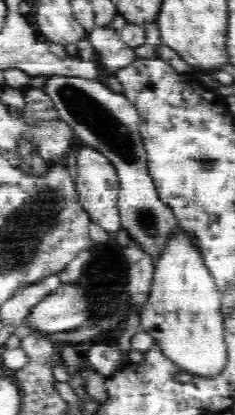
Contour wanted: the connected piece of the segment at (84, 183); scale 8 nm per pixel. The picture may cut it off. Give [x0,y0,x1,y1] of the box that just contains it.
[75,147,122,235]

